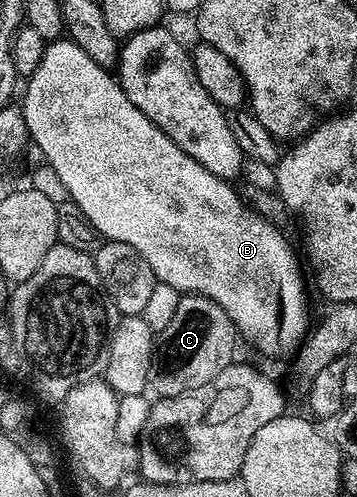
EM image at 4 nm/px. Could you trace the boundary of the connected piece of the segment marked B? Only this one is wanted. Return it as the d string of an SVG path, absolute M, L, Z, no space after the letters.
M59 39L51 41L43 51L43 58L40 59L39 66L36 71L25 82L26 94L20 98L20 104L24 119L27 121L27 131L29 140L35 145L38 144L42 148L45 164L55 169L60 177L60 182L64 183L69 193L69 200L74 201L80 207L80 211L84 211L86 218L98 228L99 234L103 238L111 241L123 241L132 247L136 247L136 251L140 251L140 255L148 263L148 267L152 267L155 278L161 284L168 287L176 287L179 293L189 295L198 293L201 297L212 299L220 307L224 307L224 311L232 319L235 330L239 334L242 333L250 341L255 341L260 348L266 353L290 353L303 344L306 333L306 289L302 286L302 269L298 266L298 261L294 258L294 253L290 250L288 242L282 238L282 233L274 225L269 225L265 221L261 212L255 211L251 206L242 200L239 190L233 189L235 186L229 181L225 181L222 177L212 175L212 171L208 171L200 163L196 163L196 159L192 159L184 151L180 151L180 147L176 147L176 143L172 143L172 139L168 139L168 135L164 135L164 131L160 131L144 116L135 105L130 102L128 95L122 90L118 84L118 78L109 69L102 69L100 63L92 63L92 59L88 59L88 55L75 41L69 39Z

